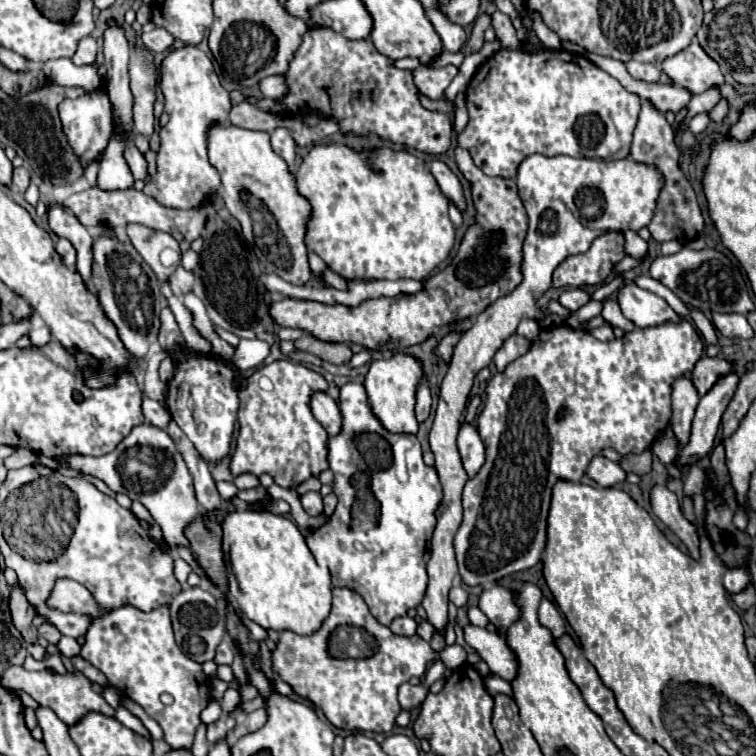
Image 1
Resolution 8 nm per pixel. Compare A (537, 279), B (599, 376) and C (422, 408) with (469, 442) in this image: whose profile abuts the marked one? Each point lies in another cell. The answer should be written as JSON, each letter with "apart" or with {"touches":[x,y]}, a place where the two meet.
{"A":{"touches":[459,453]},"B":{"touches":[484,451]},"C":"apart"}

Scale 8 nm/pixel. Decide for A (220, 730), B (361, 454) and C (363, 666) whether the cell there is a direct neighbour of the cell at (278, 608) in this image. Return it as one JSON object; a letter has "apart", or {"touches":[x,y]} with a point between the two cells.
{"A":"apart","B":{"touches":[317,561]},"C":{"touches":[321,622]}}

